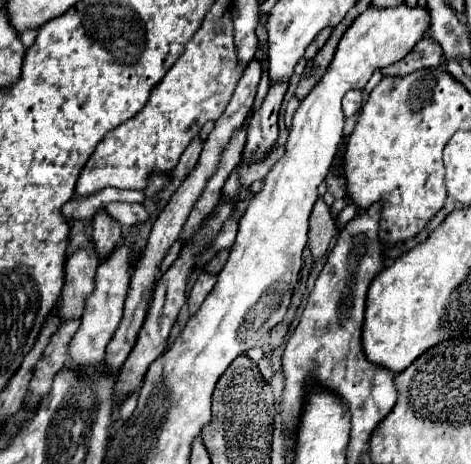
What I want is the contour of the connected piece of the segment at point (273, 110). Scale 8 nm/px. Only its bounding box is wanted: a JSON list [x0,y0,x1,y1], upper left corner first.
[243,83,289,161]

